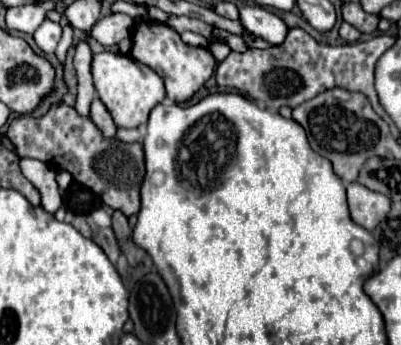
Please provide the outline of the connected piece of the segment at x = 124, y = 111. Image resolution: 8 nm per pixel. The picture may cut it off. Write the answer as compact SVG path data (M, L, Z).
M97 53L93 55L91 73L95 81L95 89L107 111L111 113L117 127L123 129L135 129L147 123L149 113L155 105L159 105L165 99L165 87L163 79L149 69L143 63L137 63L135 59L119 53Z

